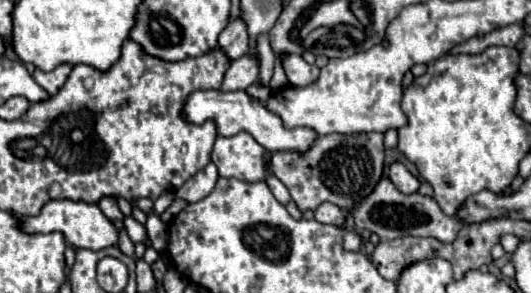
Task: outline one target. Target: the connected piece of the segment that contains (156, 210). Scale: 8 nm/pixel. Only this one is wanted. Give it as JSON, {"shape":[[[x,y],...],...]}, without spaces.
{"shape":[[[161,194],[155,202],[153,202],[153,208],[151,208],[151,214],[161,214],[167,210],[167,206],[175,200],[173,194]]]}

